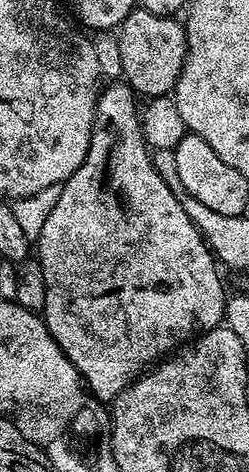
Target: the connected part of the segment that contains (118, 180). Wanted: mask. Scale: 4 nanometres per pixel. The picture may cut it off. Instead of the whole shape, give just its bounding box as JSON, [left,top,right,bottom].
[35,81,227,403]

